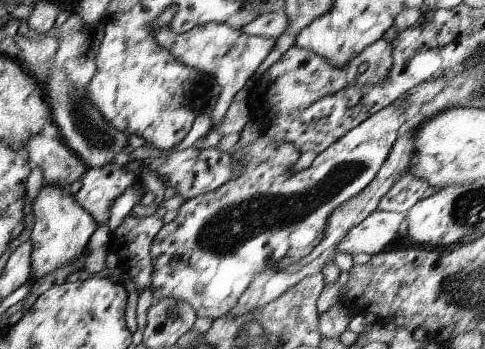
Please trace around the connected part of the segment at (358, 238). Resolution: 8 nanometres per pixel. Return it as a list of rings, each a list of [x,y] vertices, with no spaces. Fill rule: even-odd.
[[[374,209],[351,228],[336,245],[338,252],[372,256],[382,252],[396,236],[406,215],[396,211]]]

